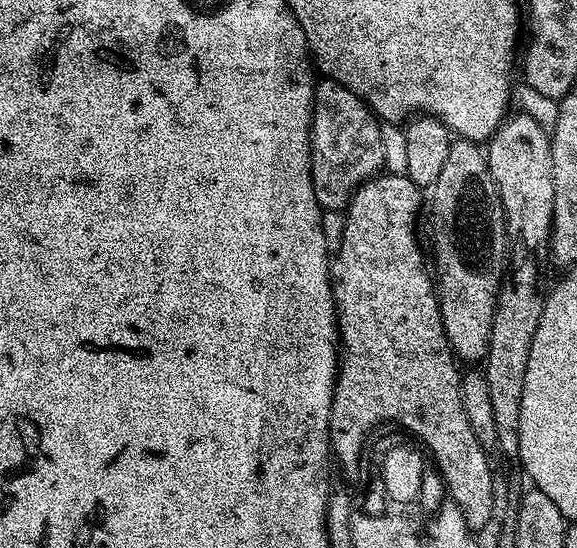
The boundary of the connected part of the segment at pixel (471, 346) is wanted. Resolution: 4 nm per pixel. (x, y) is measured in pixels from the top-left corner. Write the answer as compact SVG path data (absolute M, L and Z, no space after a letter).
M459 136L453 137L449 144L449 156L446 159L446 164L443 165L442 172L439 173L437 182L430 187L430 194L432 194L432 254L430 250L430 258L434 263L434 282L438 287L442 324L444 325L444 331L448 337L448 343L452 345L453 355L460 360L465 358L468 364L476 364L479 363L488 352L488 337L490 336L490 328L492 327L494 312L496 311L496 297L500 291L500 283L503 282L506 277L506 255L508 253L508 234L504 230L504 209L502 208L502 200L498 196L496 185L488 171L488 160L485 151L481 149L477 143L471 142L468 138L461 138Z

